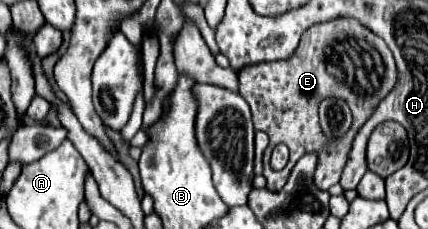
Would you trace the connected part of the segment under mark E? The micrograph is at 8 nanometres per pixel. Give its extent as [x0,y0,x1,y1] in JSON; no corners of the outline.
[236,18,396,192]

